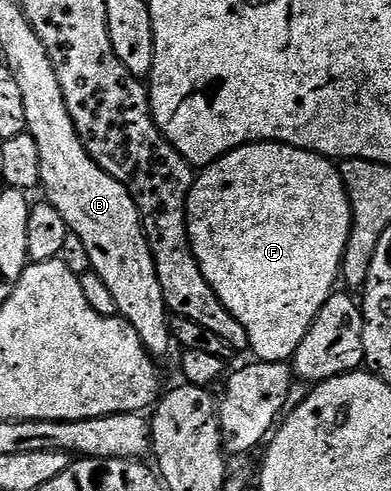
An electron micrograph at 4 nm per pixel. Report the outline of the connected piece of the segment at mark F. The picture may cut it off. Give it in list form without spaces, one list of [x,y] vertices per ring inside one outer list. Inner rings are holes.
[[[253,142],[250,146],[230,150],[224,158],[219,158],[210,166],[204,166],[198,171],[187,201],[187,231],[191,251],[205,280],[211,285],[213,292],[217,292],[221,304],[225,304],[225,308],[233,312],[241,328],[245,328],[249,336],[250,353],[255,353],[252,355],[260,362],[287,362],[294,359],[301,340],[305,340],[305,332],[309,332],[317,312],[321,312],[325,300],[329,300],[329,296],[340,281],[345,248],[351,235],[351,205],[339,175],[338,165],[330,158],[314,154],[312,150],[287,146],[283,142]]]

